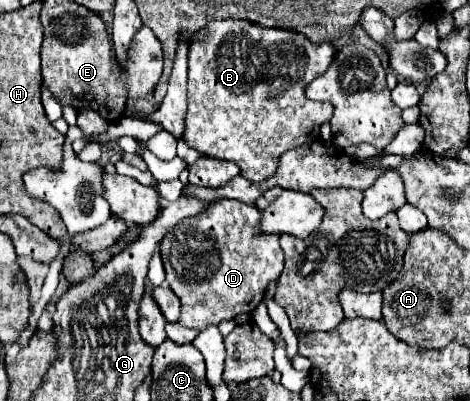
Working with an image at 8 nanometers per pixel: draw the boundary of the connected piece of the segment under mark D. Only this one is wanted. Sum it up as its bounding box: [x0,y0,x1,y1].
[161,199,283,331]

